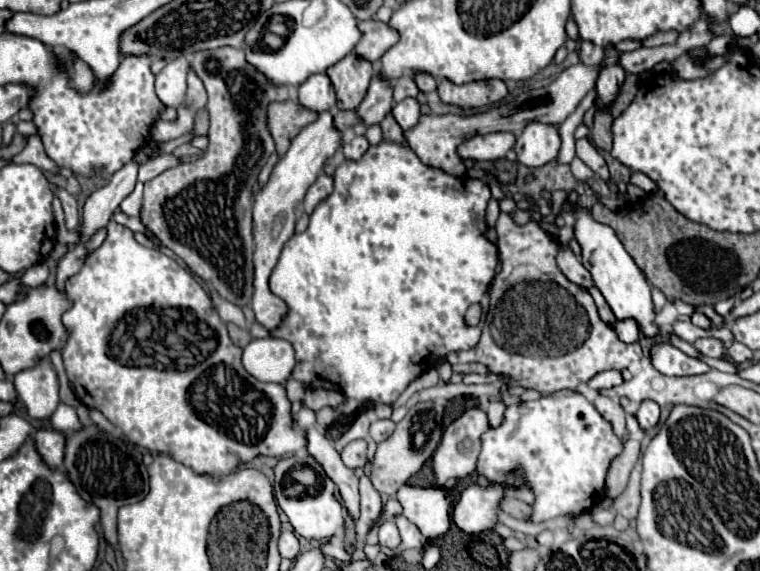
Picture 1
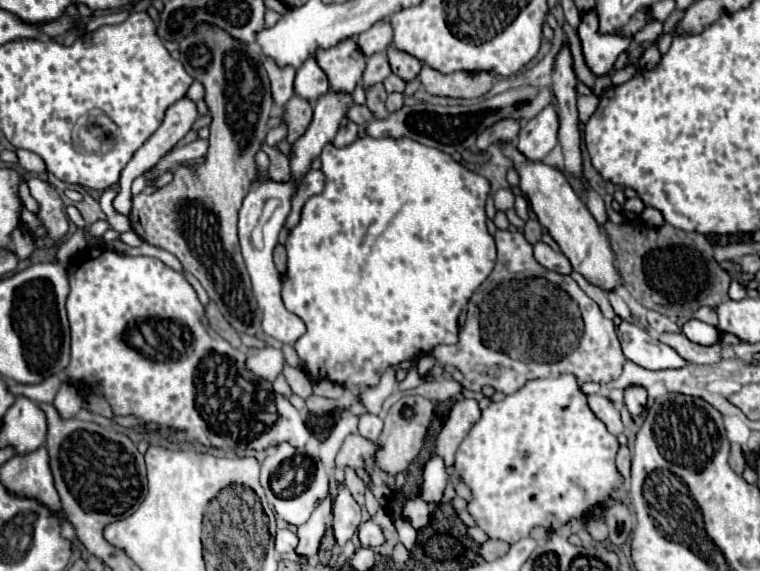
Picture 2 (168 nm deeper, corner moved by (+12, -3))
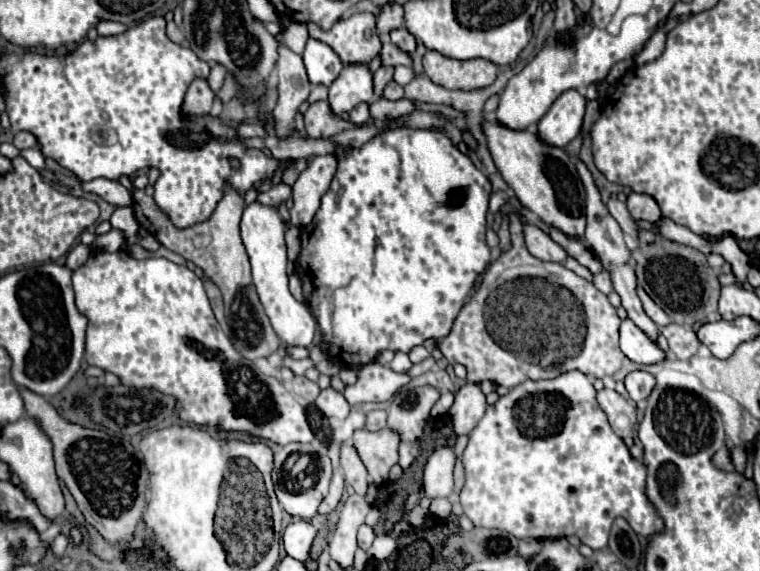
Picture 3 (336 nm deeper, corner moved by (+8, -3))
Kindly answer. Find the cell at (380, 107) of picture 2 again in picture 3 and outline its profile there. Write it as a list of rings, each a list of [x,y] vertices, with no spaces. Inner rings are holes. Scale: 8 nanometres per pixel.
[[[381,66],[377,72],[375,72],[375,76],[373,76],[373,82],[375,82],[375,94],[381,94],[381,90],[383,90],[383,86],[393,78],[393,66]]]

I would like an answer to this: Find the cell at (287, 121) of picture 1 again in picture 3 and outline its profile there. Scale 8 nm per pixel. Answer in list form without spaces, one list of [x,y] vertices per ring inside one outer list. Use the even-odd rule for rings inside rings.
[[[327,102],[311,104],[309,110],[303,114],[303,118],[305,118],[307,136],[311,136],[311,138],[329,138],[343,130],[357,128],[357,124],[353,124],[351,120],[337,116]]]

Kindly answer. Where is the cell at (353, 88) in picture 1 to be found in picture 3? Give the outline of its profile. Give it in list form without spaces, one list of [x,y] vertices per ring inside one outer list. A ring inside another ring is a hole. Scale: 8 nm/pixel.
[[[355,12],[349,18],[341,18],[331,30],[309,26],[309,36],[327,42],[341,58],[343,64],[371,62],[381,50],[379,30],[375,26],[373,12]]]

